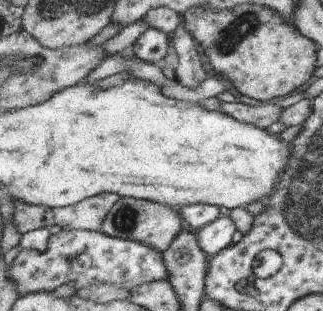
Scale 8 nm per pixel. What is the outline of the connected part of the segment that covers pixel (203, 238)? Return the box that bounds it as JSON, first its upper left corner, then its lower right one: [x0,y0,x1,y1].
[198,216,239,257]

